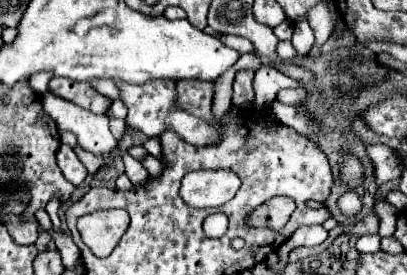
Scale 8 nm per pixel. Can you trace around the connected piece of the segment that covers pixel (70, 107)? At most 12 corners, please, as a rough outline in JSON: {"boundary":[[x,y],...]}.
{"boundary":[[51,92],[41,96],[59,130],[93,154],[117,152],[107,114]]}

